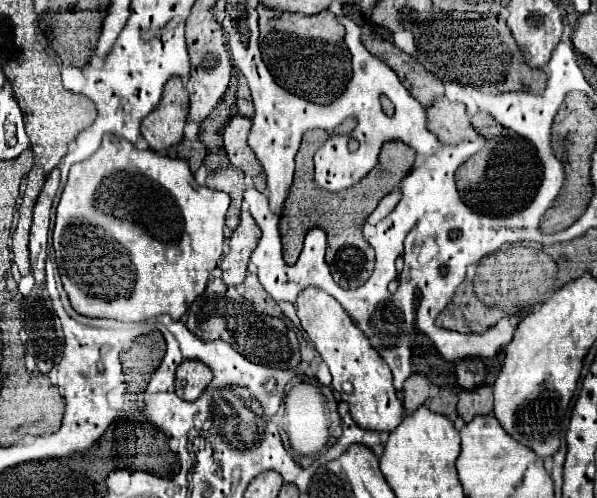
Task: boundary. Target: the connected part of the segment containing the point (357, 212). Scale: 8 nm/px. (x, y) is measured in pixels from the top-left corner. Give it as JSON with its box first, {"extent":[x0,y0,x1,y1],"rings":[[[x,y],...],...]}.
{"extent":[278,130,414,288],"rings":[[[308,130],[304,134],[302,146],[296,154],[294,184],[288,192],[286,202],[284,202],[284,210],[282,210],[280,226],[278,226],[280,236],[282,236],[282,246],[284,246],[284,260],[288,264],[294,264],[298,260],[306,232],[310,228],[318,226],[328,234],[326,264],[330,266],[330,272],[332,272],[336,284],[342,288],[358,288],[368,280],[368,276],[372,274],[372,268],[374,268],[374,250],[364,240],[360,226],[372,214],[372,210],[378,206],[378,202],[390,190],[394,190],[400,184],[400,180],[410,172],[410,168],[414,164],[414,150],[398,140],[384,142],[384,146],[380,150],[378,164],[374,166],[374,170],[370,170],[370,174],[366,174],[366,178],[362,178],[362,182],[354,184],[352,188],[332,194],[332,192],[326,192],[314,184],[312,158],[314,158],[316,150],[320,148],[320,144],[324,144],[326,140],[328,140],[326,130]]]}

